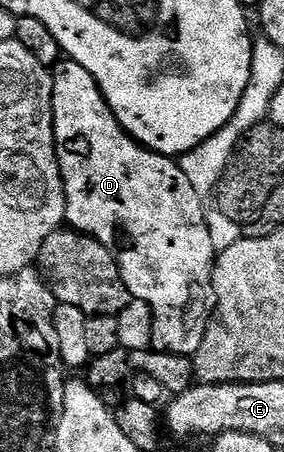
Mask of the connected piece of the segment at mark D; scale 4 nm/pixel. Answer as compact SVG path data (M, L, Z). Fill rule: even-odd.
M70 60L60 61L59 65L54 67L51 79L53 80L55 151L61 168L65 196L67 197L66 225L72 230L78 230L80 234L87 234L90 238L95 238L105 248L111 250L116 262L119 263L119 271L125 280L127 291L131 294L131 297L149 304L149 308L153 312L155 337L158 345L169 354L195 355L201 348L201 340L205 336L208 324L211 323L211 312L215 308L215 285L211 275L215 272L217 252L213 248L213 240L209 240L205 205L203 206L204 199L197 192L197 188L193 188L193 184L189 184L189 179L186 178L185 172L181 172L178 161L174 157L148 150L147 147L139 145L135 139L129 137L119 127L117 116L113 116L105 96L99 90L99 85L93 80L93 76L89 76L89 72L85 72L85 68L81 68L81 64Z

